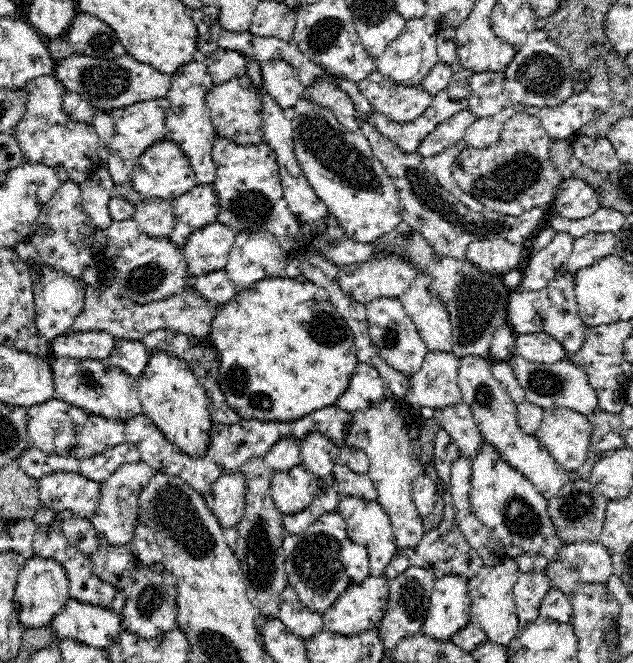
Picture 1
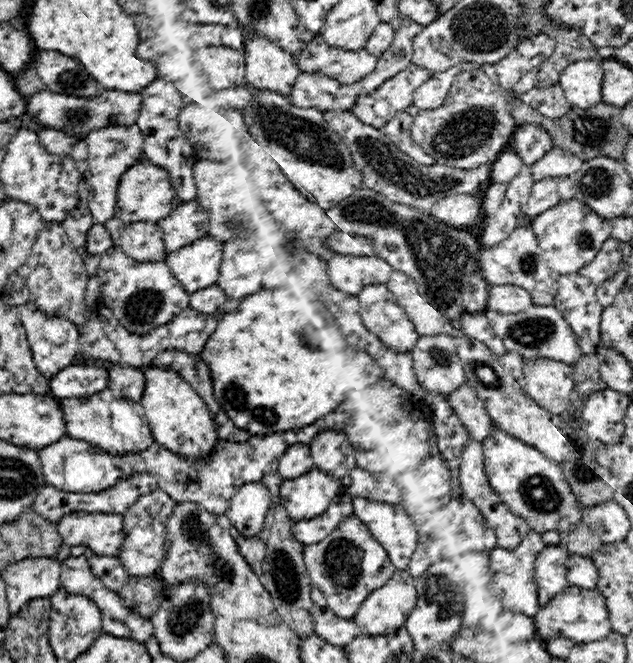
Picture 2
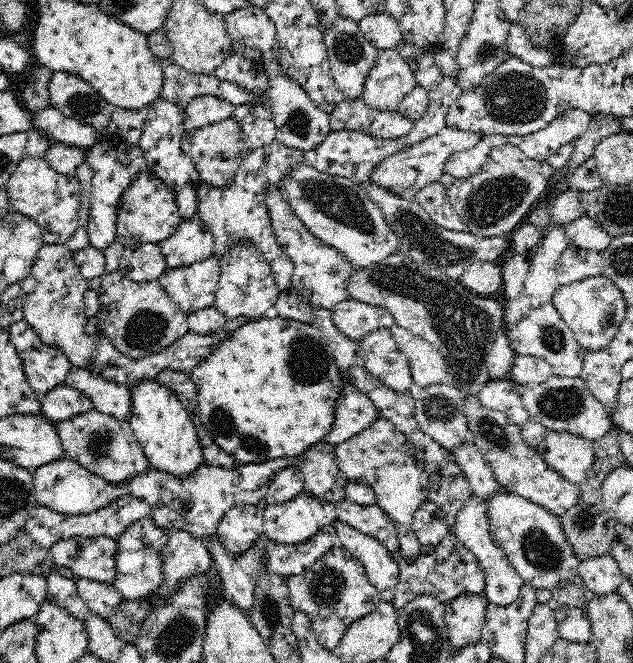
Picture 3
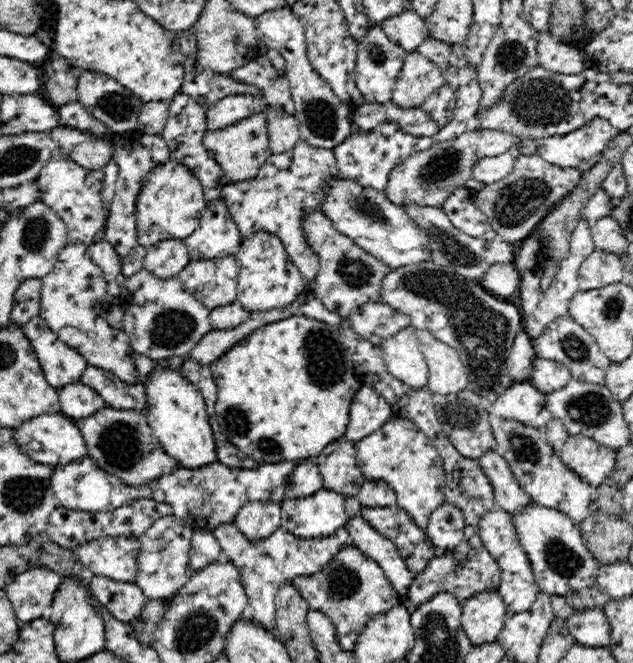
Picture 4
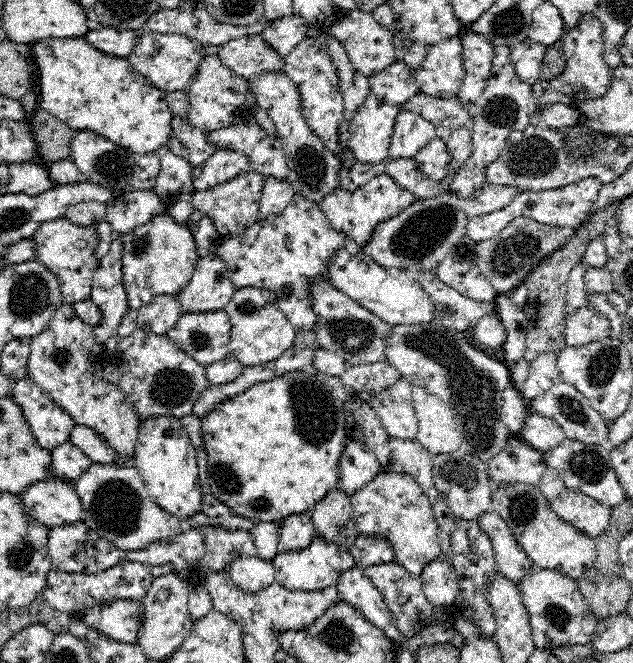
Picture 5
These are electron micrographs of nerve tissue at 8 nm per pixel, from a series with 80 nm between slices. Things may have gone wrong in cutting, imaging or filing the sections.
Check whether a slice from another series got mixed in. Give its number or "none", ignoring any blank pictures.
none

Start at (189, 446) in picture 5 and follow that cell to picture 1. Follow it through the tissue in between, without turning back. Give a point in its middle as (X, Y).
(171, 397)

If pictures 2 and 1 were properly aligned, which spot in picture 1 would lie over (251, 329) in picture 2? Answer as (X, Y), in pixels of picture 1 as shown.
(251, 313)

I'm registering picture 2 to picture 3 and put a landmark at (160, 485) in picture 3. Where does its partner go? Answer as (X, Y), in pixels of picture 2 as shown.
(166, 461)

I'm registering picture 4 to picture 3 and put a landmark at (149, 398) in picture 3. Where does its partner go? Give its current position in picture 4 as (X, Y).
(172, 397)

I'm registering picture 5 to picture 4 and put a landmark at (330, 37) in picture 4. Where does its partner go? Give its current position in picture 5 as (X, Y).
(323, 95)

